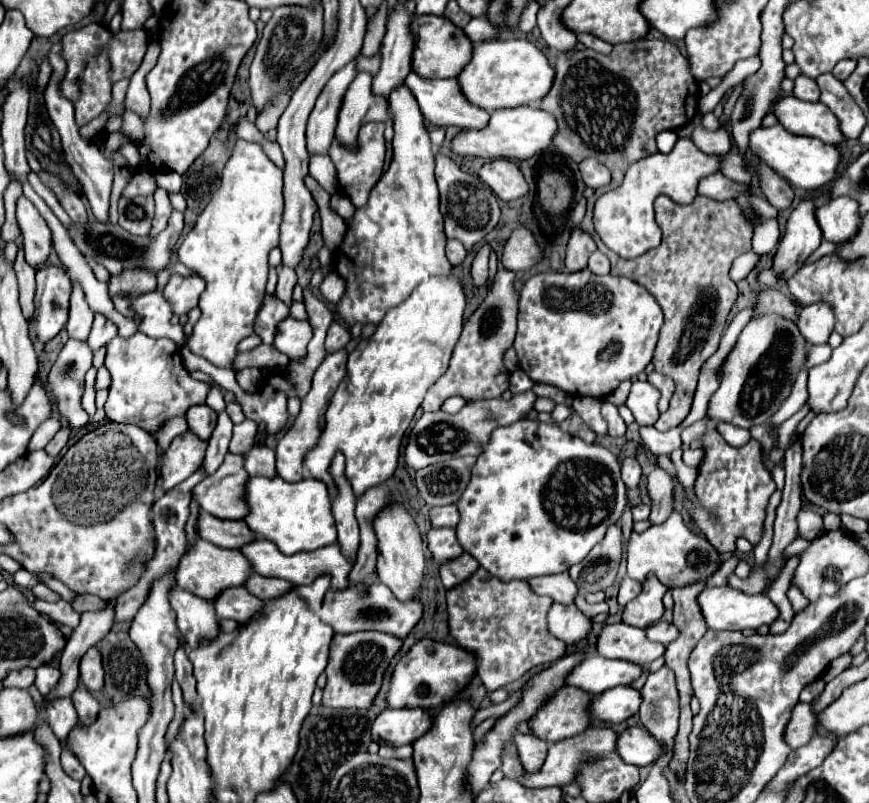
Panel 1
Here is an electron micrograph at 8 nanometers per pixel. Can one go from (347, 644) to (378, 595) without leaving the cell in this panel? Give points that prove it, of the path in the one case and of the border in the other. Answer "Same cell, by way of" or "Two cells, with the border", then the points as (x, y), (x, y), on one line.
Two cells, with the border (334, 634), (349, 634), (357, 631), (382, 631), (385, 633), (390, 633), (390, 636), (395, 636), (403, 640)

